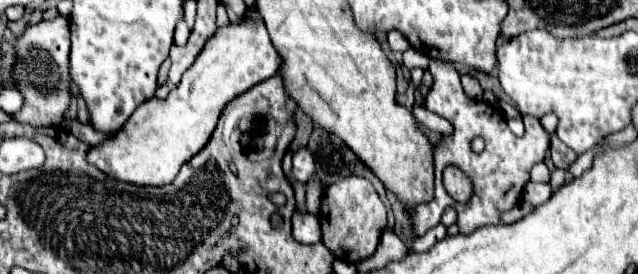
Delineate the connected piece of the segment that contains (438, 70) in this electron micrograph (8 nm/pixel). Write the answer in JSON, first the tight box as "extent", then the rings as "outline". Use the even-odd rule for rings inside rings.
{"extent":[410,60,550,236],"outline":[[[430,60],[428,70],[434,76],[434,84],[426,96],[426,108],[434,110],[434,114],[446,118],[454,130],[452,130],[452,134],[442,136],[442,140],[438,144],[434,144],[436,196],[432,202],[418,204],[412,210],[412,216],[410,216],[412,218],[412,224],[410,224],[412,234],[422,236],[430,228],[434,228],[440,222],[442,212],[446,208],[456,210],[456,214],[458,214],[456,224],[460,228],[460,234],[470,234],[484,224],[500,224],[500,212],[508,210],[508,198],[506,198],[508,192],[516,186],[518,200],[520,200],[520,190],[530,180],[530,168],[536,162],[544,160],[544,154],[550,144],[550,134],[542,128],[538,118],[524,116],[526,132],[522,138],[514,136],[510,132],[510,128],[506,126],[506,120],[502,118],[502,114],[496,108],[492,108],[490,104],[486,104],[482,100],[472,100],[464,94],[462,86],[460,86],[460,76],[452,64],[446,64],[440,60]],[[476,136],[480,136],[486,144],[480,154],[476,154],[472,150],[472,140]],[[450,164],[464,170],[474,182],[474,198],[470,198],[470,202],[466,202],[466,204],[458,204],[456,200],[452,200],[442,186],[442,170]]]}

